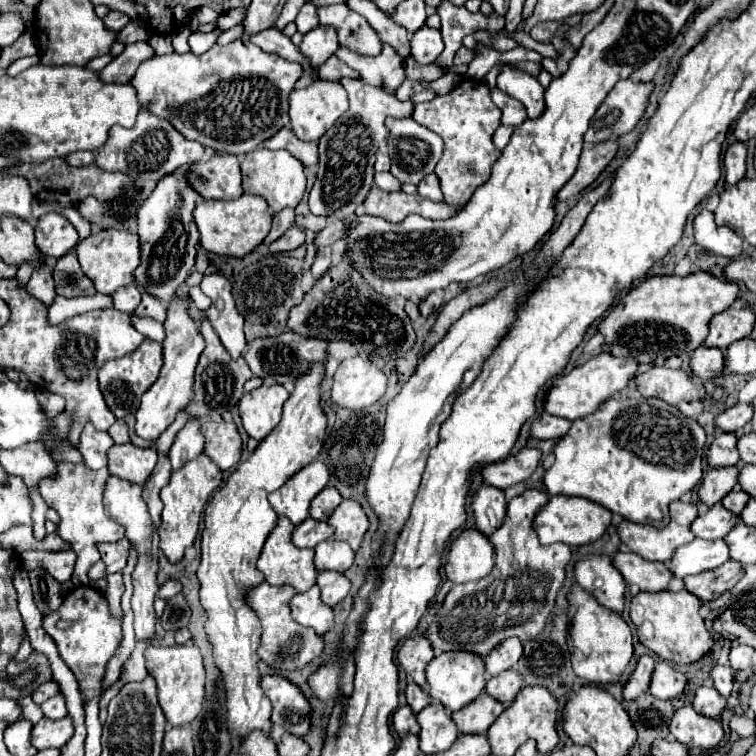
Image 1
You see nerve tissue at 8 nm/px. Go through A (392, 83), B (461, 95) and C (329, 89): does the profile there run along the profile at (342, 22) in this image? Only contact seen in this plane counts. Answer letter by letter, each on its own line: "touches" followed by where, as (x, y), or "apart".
A: touches (361, 52)
B: apart
C: apart

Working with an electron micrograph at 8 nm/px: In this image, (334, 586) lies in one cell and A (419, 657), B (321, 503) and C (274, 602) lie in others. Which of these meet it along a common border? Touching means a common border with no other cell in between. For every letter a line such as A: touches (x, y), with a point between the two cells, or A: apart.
A: apart
B: apart
C: apart

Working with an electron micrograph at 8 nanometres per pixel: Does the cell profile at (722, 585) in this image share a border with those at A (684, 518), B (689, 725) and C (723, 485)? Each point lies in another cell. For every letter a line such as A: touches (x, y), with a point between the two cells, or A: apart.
A: apart
B: apart
C: apart

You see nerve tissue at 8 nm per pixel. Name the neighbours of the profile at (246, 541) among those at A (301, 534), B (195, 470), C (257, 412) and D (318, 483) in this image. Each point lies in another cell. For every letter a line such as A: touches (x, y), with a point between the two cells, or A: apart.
A: apart
B: touches (209, 500)
C: touches (280, 419)
D: touches (282, 485)

